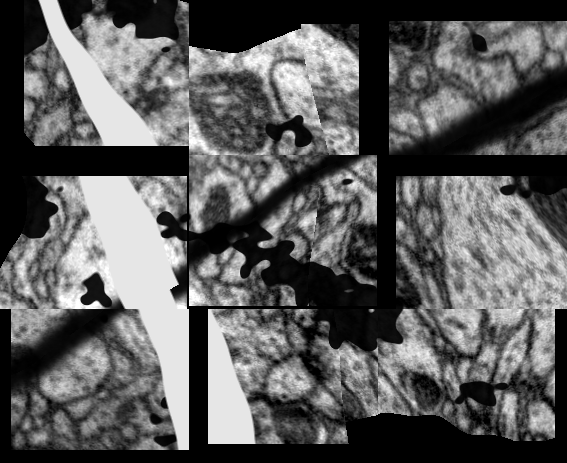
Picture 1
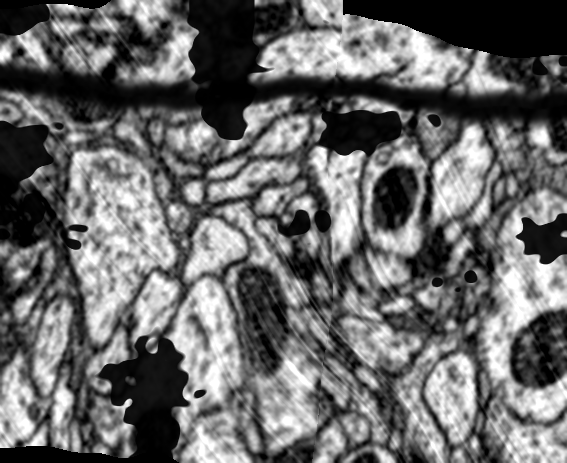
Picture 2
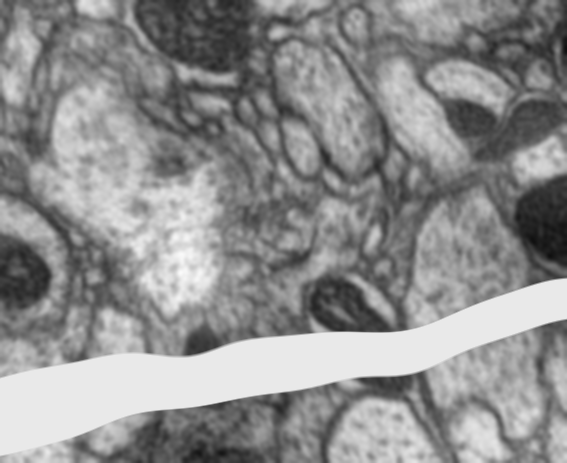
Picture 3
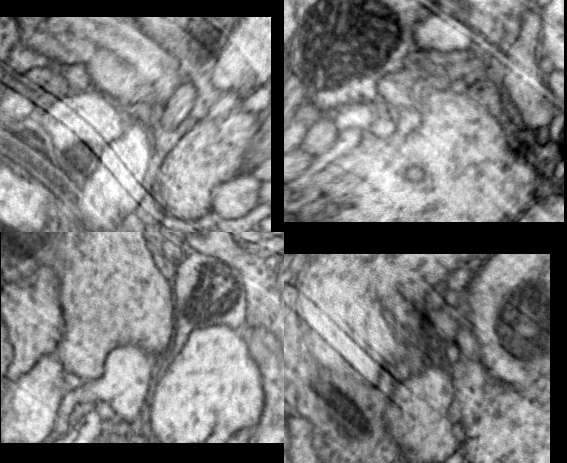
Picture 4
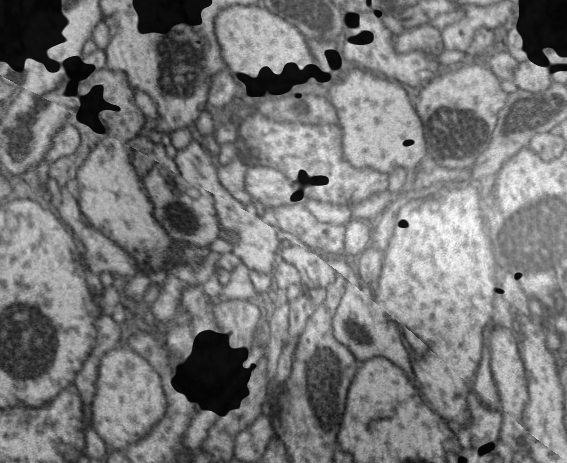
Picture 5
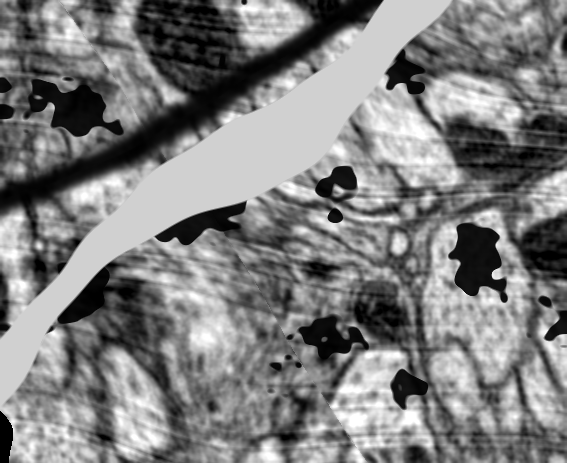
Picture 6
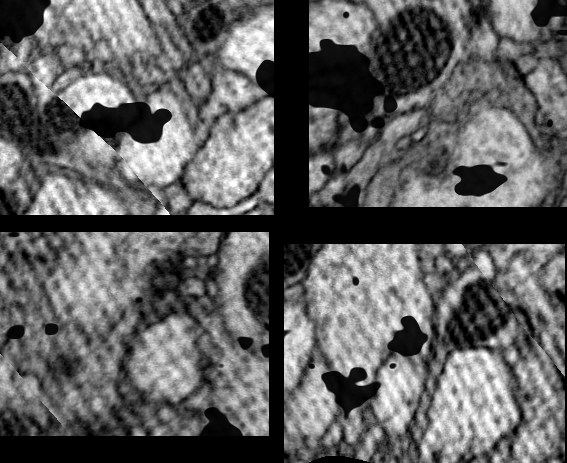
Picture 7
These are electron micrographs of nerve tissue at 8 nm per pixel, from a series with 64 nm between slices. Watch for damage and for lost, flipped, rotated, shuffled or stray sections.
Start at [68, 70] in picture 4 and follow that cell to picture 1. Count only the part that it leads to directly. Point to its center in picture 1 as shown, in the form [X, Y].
[526, 43]

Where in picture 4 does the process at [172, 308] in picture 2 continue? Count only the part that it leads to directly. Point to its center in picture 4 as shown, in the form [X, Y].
[125, 382]

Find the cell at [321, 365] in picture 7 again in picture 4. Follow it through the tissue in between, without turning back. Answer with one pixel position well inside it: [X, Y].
[29, 406]

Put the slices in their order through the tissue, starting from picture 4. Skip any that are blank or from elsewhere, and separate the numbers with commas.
4, 3, 7, 6, 1, 5, 2

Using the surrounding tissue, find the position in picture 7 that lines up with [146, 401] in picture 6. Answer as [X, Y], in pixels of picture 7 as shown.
[160, 344]

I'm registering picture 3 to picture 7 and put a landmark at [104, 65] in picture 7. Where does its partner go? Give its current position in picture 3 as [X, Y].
[467, 50]

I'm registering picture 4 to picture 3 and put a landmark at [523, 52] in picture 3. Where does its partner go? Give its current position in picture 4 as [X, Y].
[32, 76]

